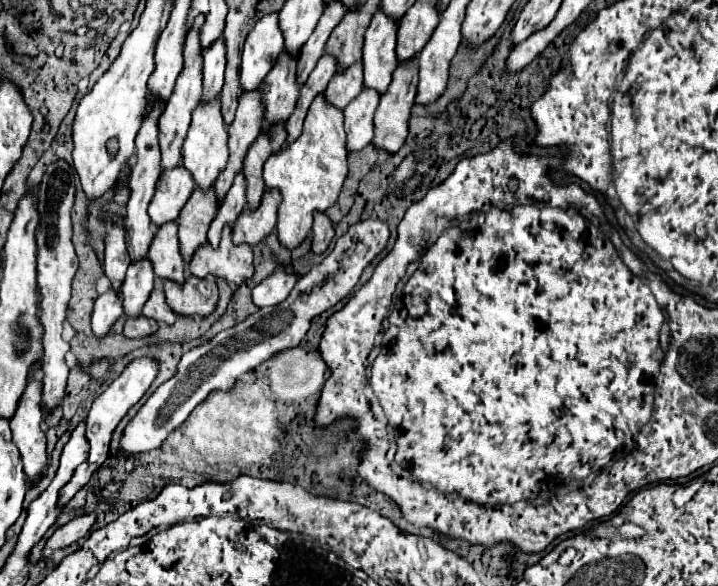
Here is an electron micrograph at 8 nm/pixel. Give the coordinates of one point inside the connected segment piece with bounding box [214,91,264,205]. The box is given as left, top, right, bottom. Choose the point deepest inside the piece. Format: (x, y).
(246, 127)

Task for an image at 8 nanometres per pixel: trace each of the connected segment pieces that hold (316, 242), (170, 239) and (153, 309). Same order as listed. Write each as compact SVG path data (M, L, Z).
M318 213L314 217L314 229L312 229L312 253L324 253L334 237L334 225L324 213Z
M166 223L158 229L148 259L154 267L158 279L170 279L174 283L184 283L184 261L178 251L178 227L176 223Z
M156 287L150 293L150 299L146 301L146 305L142 309L142 315L150 317L150 319L156 319L158 323L164 323L164 325L174 325L174 321L176 321L176 313L170 311L170 307L166 307L164 291L160 287Z

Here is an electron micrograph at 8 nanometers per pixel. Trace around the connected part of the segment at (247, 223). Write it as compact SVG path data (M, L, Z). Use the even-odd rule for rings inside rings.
M266 191L256 211L244 209L232 227L232 243L248 243L250 247L262 243L276 227L276 207L280 203L278 191Z

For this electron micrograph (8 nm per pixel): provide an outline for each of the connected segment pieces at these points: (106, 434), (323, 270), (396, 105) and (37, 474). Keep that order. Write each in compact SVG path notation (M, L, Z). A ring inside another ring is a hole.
M136 359L136 361L132 361L132 363L122 371L122 375L120 375L118 379L112 381L112 385L94 401L94 405L92 405L92 409L90 409L90 413L88 413L88 417L86 417L86 439L88 439L88 443L90 443L90 453L88 453L88 459L74 469L74 475L72 475L70 483L66 483L66 487L62 487L62 491L58 493L58 511L62 511L62 509L68 505L68 501L90 481L92 473L106 461L106 457L108 457L108 447L110 447L112 433L114 433L116 425L118 425L120 419L128 413L128 409L142 399L142 395L148 391L150 383L154 381L156 375L158 375L158 363L156 363L154 359Z
M366 219L356 225L352 225L338 241L332 253L316 267L312 267L304 277L300 277L290 291L288 299L274 305L274 307L262 307L254 315L250 315L246 321L234 325L232 329L220 331L212 341L190 349L180 365L176 375L160 385L152 397L140 407L138 415L126 425L122 435L122 449L128 453L142 453L158 449L164 439L184 423L184 419L192 413L192 409L202 403L214 389L228 391L234 387L236 379L252 371L262 361L270 359L278 351L298 347L302 337L306 335L310 321L332 309L338 301L342 301L346 295L352 293L354 285L358 283L362 271L366 265L372 263L372 259L384 251L388 245L388 225L380 219Z
M412 59L412 61L398 65L398 69L392 75L392 83L390 83L388 91L380 97L380 105L374 115L372 145L378 151L386 151L386 153L394 155L402 147L402 143L408 135L408 119L410 119L410 109L414 105L414 97L416 97L416 83L418 83L418 61Z
M40 363L34 365L34 369L30 371L28 387L18 403L14 419L10 421L12 439L22 455L24 473L26 473L30 485L36 485L40 481L42 471L48 463L46 435L40 427L44 421L44 411L42 411L42 403L40 403L42 383L36 379L38 369L40 369Z

